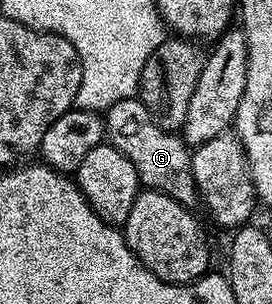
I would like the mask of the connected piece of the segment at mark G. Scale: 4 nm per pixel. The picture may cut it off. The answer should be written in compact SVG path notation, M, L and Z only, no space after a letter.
M139 97L118 101L103 112L102 118L106 142L127 157L130 165L134 165L141 188L160 191L189 209L200 203L200 194L194 181L192 151L188 144L177 132L165 131L160 127Z

